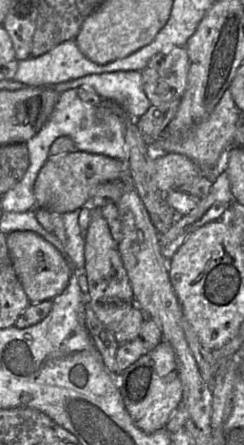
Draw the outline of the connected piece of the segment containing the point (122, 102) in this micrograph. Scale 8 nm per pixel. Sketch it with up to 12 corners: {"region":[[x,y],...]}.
{"region":[[140,71],[92,74],[51,87],[91,88],[138,119],[151,107]]}

